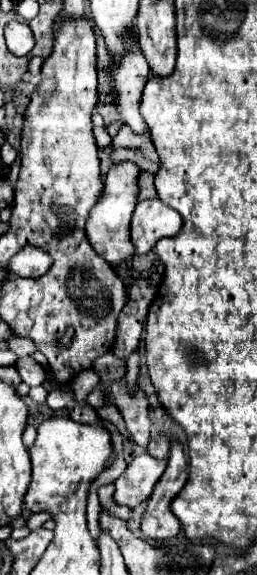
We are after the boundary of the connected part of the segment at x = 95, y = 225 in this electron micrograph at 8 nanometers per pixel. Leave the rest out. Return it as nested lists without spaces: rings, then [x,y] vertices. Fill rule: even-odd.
[[[133,162],[111,164],[109,172],[105,174],[101,198],[97,200],[97,206],[93,206],[93,214],[89,214],[87,238],[93,244],[93,248],[97,250],[97,254],[101,258],[105,258],[111,266],[119,264],[125,258],[131,258],[135,252],[135,246],[131,244],[131,238],[129,238],[129,222],[131,222],[131,214],[137,206],[139,174],[141,174],[141,170]]]

